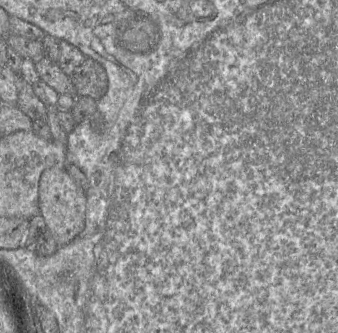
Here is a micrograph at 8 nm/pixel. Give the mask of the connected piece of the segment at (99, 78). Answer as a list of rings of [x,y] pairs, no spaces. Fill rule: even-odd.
[[[86,58],[70,76],[77,97],[90,97],[100,100],[107,91],[107,75],[104,68],[95,60]]]

